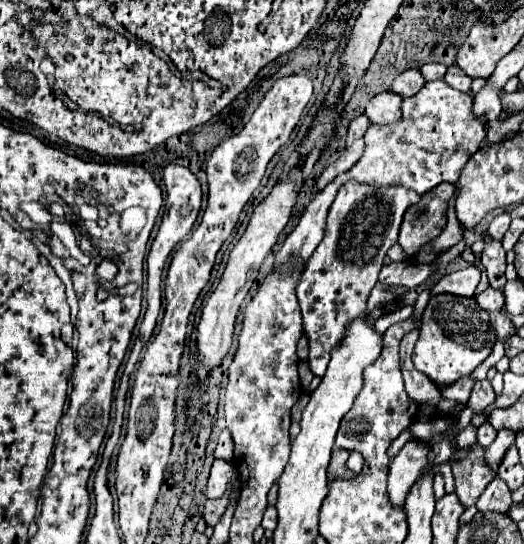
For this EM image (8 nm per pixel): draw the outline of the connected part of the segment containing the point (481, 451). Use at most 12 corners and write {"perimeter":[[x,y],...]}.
{"perimeter":[[480,443],[452,459],[460,503],[474,505],[496,477]]}

